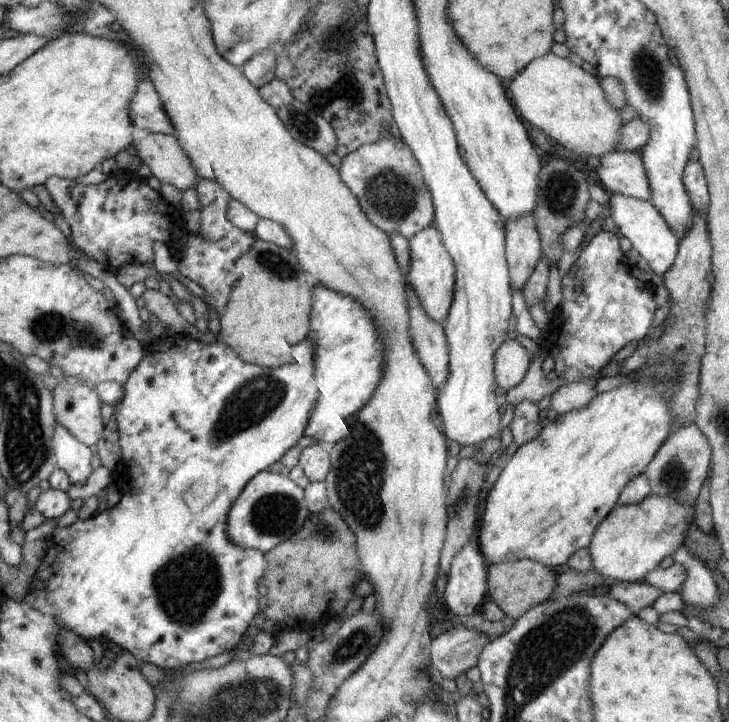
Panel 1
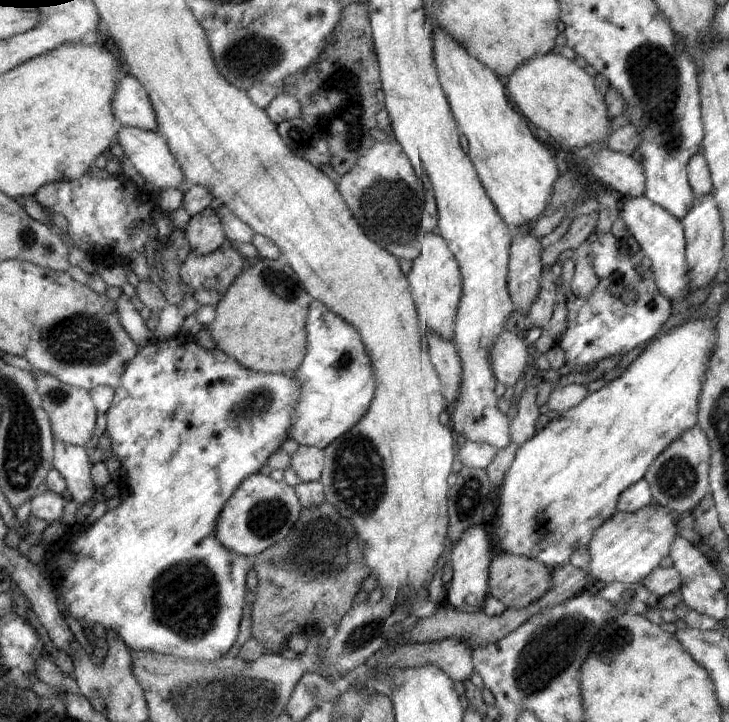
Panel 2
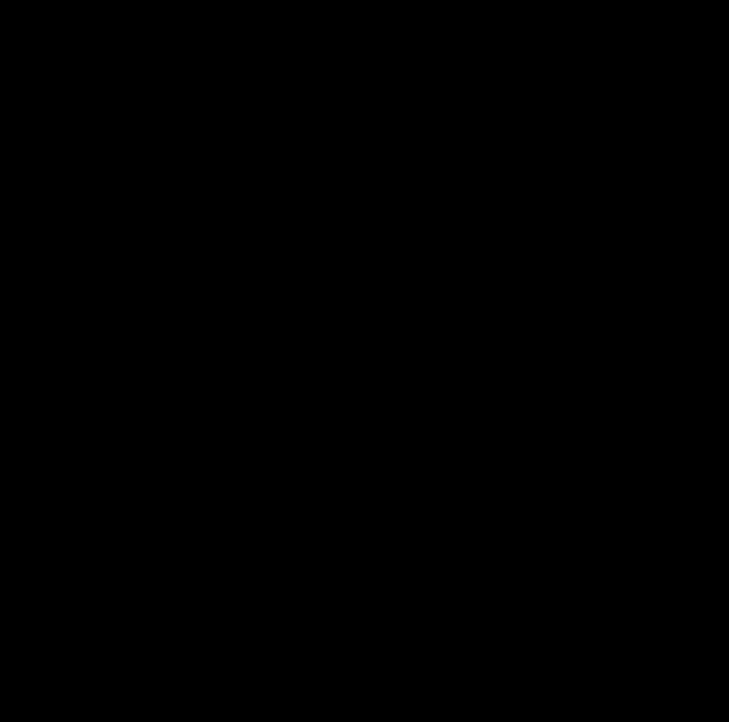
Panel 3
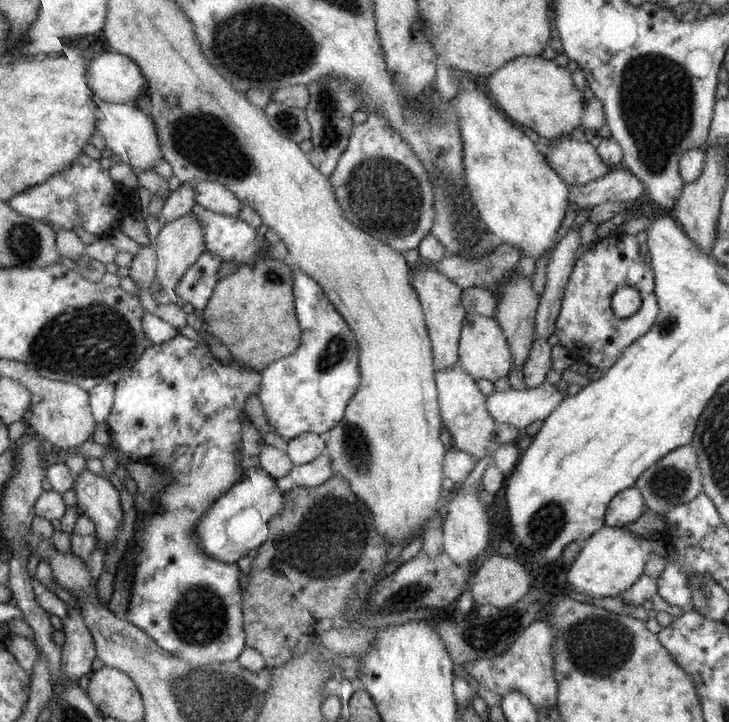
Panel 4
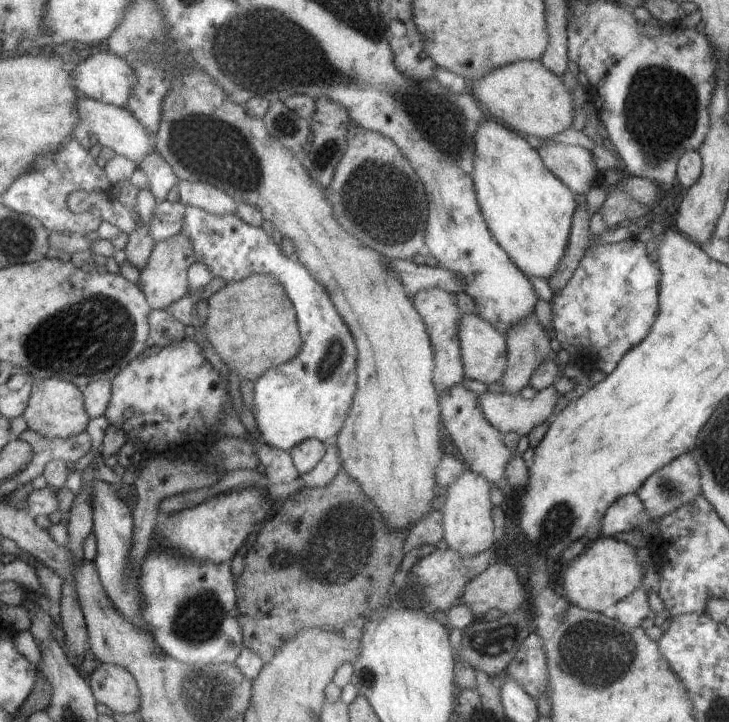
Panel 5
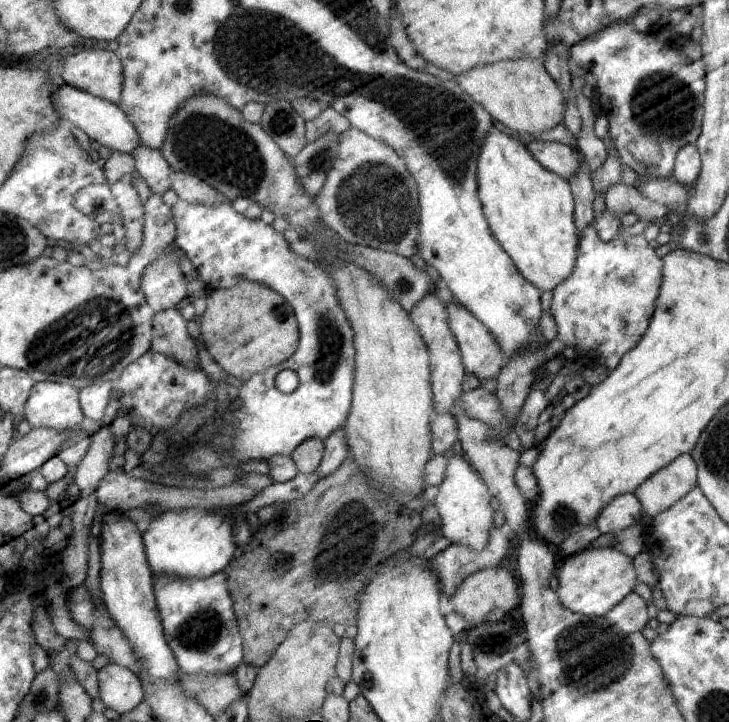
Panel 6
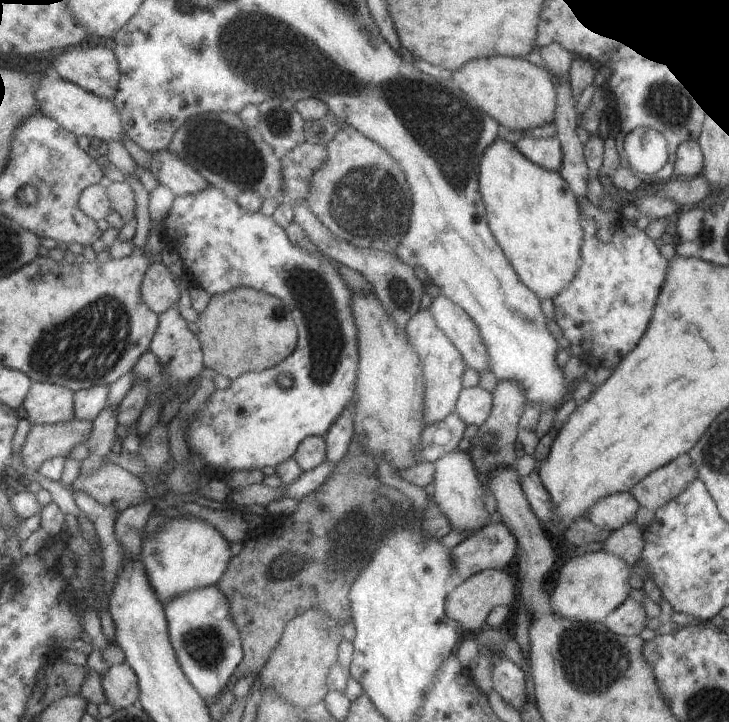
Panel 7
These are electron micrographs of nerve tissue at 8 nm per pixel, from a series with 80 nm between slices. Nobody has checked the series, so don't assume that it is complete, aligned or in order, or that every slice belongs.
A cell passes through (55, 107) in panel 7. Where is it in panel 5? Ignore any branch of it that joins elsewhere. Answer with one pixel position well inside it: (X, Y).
(118, 128)

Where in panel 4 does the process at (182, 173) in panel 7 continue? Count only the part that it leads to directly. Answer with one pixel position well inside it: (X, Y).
(216, 197)

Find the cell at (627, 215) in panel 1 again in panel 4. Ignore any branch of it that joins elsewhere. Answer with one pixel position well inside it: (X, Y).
(596, 444)

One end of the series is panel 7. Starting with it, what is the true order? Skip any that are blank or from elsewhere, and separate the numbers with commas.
7, 6, 5, 4, 2, 1

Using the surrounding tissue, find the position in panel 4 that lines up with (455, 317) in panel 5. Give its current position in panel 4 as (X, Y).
(453, 311)

